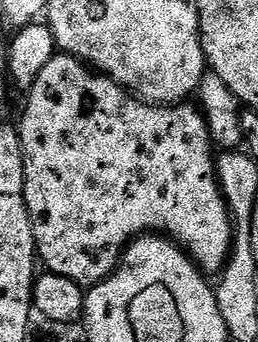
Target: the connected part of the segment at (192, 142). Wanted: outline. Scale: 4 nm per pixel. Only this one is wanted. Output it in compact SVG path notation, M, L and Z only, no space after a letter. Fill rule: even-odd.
M55 54L40 77L28 89L26 108L22 111L22 124L17 124L18 146L22 149L22 197L26 203L26 213L30 218L30 228L34 234L34 250L47 272L51 275L68 277L83 289L89 289L101 279L107 278L114 270L125 246L135 237L147 233L161 233L177 243L189 255L199 271L203 273L221 272L230 257L231 244L234 241L231 215L219 189L215 175L216 151L210 141L210 131L206 128L206 117L197 106L175 105L173 107L156 107L142 100L131 97L117 83L104 75L95 73L81 59L70 55Z

